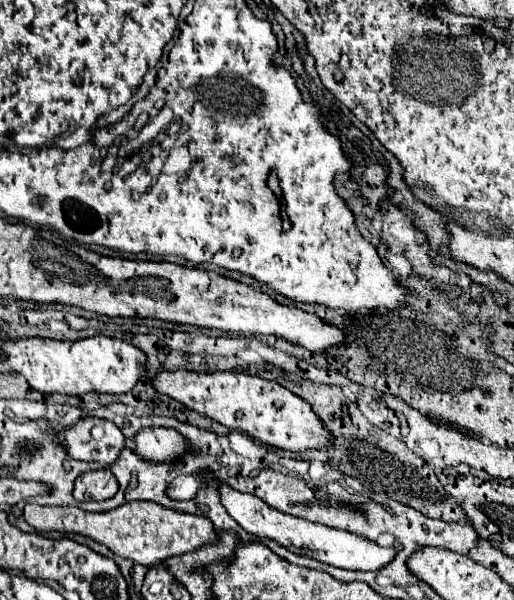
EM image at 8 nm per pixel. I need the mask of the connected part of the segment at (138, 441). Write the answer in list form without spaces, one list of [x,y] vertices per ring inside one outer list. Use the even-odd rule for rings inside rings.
[[[142,429],[136,435],[132,449],[148,461],[164,463],[172,461],[174,457],[180,457],[186,451],[186,441],[174,429]]]

